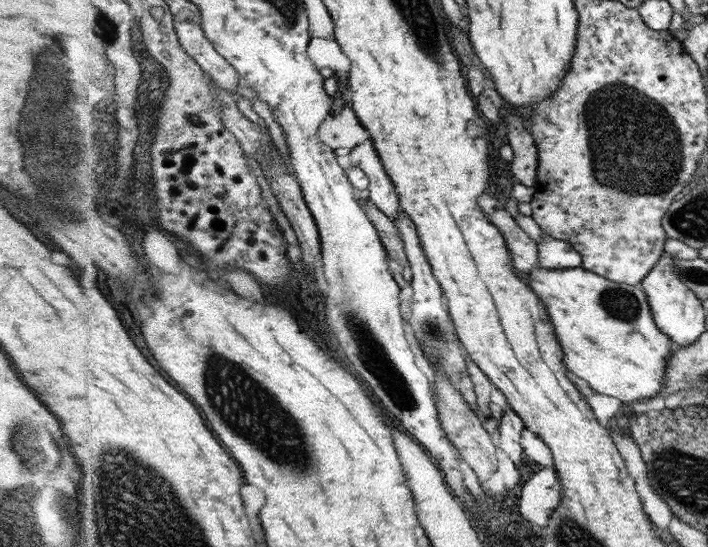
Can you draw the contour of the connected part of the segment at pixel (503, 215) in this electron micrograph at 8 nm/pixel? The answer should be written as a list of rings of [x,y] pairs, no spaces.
[[[506,209],[494,210],[492,214],[487,214],[487,217],[499,227],[499,231],[506,239],[507,249],[519,273],[526,274],[539,266],[538,244],[518,226]]]

